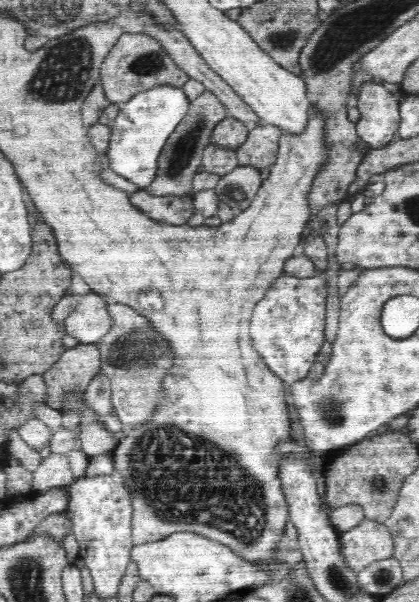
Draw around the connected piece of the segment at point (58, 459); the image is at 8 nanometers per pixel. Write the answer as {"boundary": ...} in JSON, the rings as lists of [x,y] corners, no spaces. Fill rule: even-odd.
{"boundary":[[[51,453],[43,459],[33,472],[32,486],[34,494],[44,493],[54,488],[70,486],[75,480],[67,454]]]}

